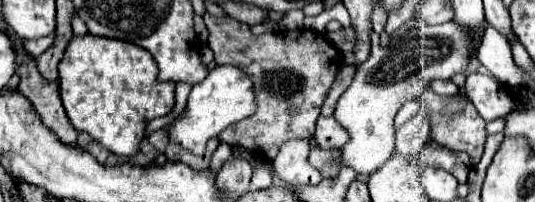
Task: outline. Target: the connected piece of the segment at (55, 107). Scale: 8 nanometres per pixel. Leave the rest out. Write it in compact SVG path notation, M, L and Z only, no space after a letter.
M16 41L16 53L18 53L18 75L20 75L20 85L18 91L26 95L26 99L34 105L38 111L42 123L52 129L62 143L74 145L76 147L76 135L78 131L72 127L68 121L60 93L58 93L58 81L46 81L36 69L36 63L30 61L28 53L22 49L22 41Z

